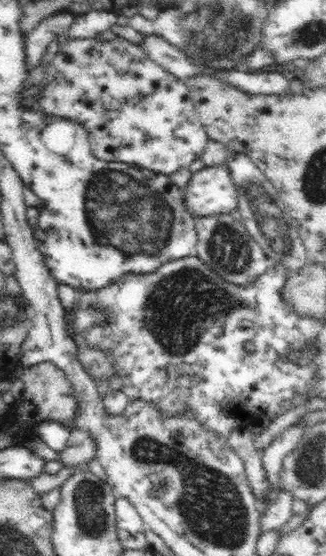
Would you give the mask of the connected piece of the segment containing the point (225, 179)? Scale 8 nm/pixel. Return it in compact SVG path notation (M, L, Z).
M226 165L194 172L181 190L184 207L195 217L226 214L238 208L238 189Z

